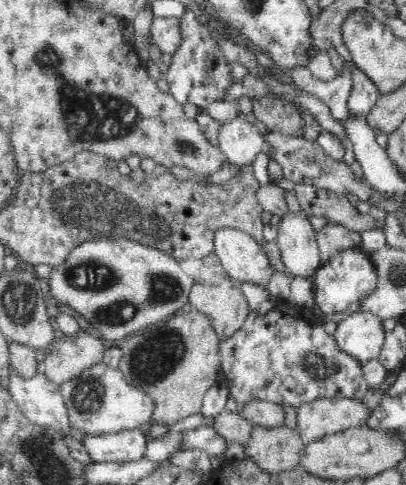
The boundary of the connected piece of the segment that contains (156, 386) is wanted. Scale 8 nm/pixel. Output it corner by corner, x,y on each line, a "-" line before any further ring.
180,310
166,321
127,335
121,348
118,370
125,381
152,399
152,421
169,427
200,412
206,391
217,383
220,373
218,335
210,319
195,311

